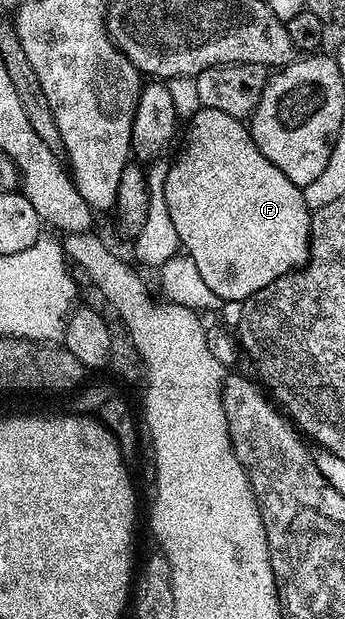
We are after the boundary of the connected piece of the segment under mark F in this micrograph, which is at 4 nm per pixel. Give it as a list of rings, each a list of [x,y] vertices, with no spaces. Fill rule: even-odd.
[[[201,107],[192,114],[187,125],[189,141],[172,170],[162,178],[166,207],[178,231],[183,252],[194,259],[194,267],[198,267],[210,291],[214,291],[221,302],[243,303],[262,291],[262,287],[274,283],[274,279],[300,268],[308,260],[312,213],[303,188],[290,183],[290,179],[258,151],[249,126],[241,118],[226,115],[226,111]]]

